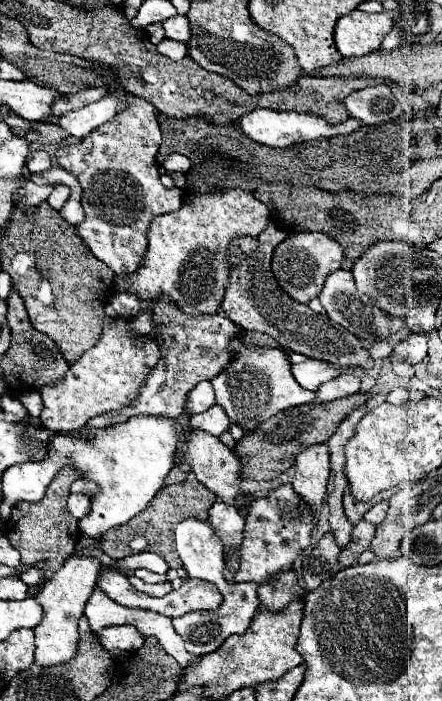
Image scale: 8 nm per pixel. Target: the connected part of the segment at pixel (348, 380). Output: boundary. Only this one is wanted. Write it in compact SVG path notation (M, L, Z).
M343 372L337 378L321 384L315 394L317 394L319 402L333 402L333 400L339 400L339 398L345 398L345 396L351 396L351 394L359 392L359 386L361 386L359 376Z

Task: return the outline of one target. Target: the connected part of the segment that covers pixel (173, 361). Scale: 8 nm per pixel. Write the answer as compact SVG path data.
M159 298L155 304L155 328L159 330L159 346L161 346L161 360L157 366L149 372L141 394L131 402L131 406L111 412L111 416L99 416L93 418L85 432L91 432L91 428L107 428L111 424L121 424L123 420L129 420L133 416L171 416L177 420L185 408L187 394L195 384L203 380L213 380L227 364L235 358L235 348L231 348L231 340L243 336L243 330L239 330L229 318L217 314L203 314L203 316L185 316L177 306L173 306L167 298Z

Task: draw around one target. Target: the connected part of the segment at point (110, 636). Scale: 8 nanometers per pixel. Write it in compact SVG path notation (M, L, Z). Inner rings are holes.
M111 626L97 632L99 642L107 650L139 650L143 644L143 636L133 626Z

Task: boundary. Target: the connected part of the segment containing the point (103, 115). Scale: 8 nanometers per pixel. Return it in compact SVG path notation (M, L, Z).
M109 92L99 102L93 102L79 110L63 114L61 118L57 118L57 126L61 126L73 138L85 138L91 130L95 130L99 124L111 120L125 106L127 106L125 100L121 100Z

